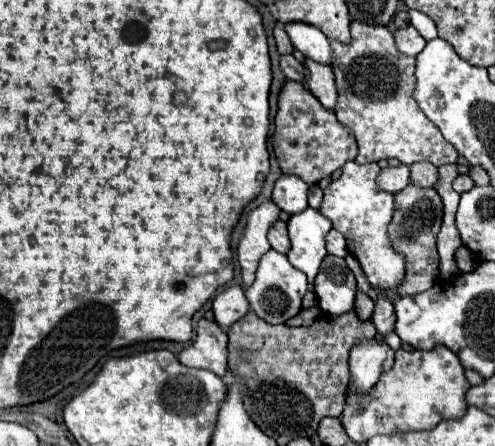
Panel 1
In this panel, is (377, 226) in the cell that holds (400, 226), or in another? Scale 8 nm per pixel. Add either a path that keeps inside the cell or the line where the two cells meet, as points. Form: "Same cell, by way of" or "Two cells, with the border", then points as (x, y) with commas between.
Two cells, with the border (394, 195), (395, 211), (387, 228), (387, 234), (390, 235), (391, 246), (406, 258), (406, 264), (404, 265), (406, 272), (402, 281)

